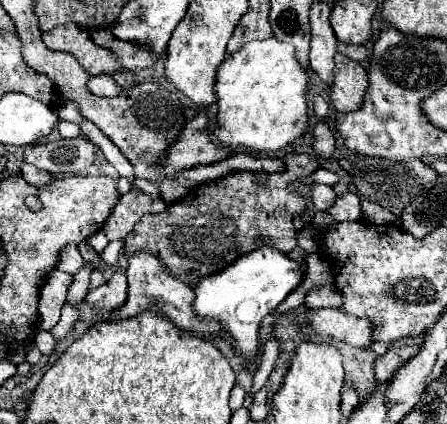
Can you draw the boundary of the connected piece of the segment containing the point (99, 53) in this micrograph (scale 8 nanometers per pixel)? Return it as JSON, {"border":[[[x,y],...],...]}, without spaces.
{"border":[[[73,23],[65,24],[54,28],[51,31],[41,34],[41,40],[51,48],[51,50],[61,50],[75,54],[79,64],[89,76],[99,76],[99,74],[109,74],[113,76],[115,72],[123,70],[121,62],[109,48],[97,46],[85,30]]]}

